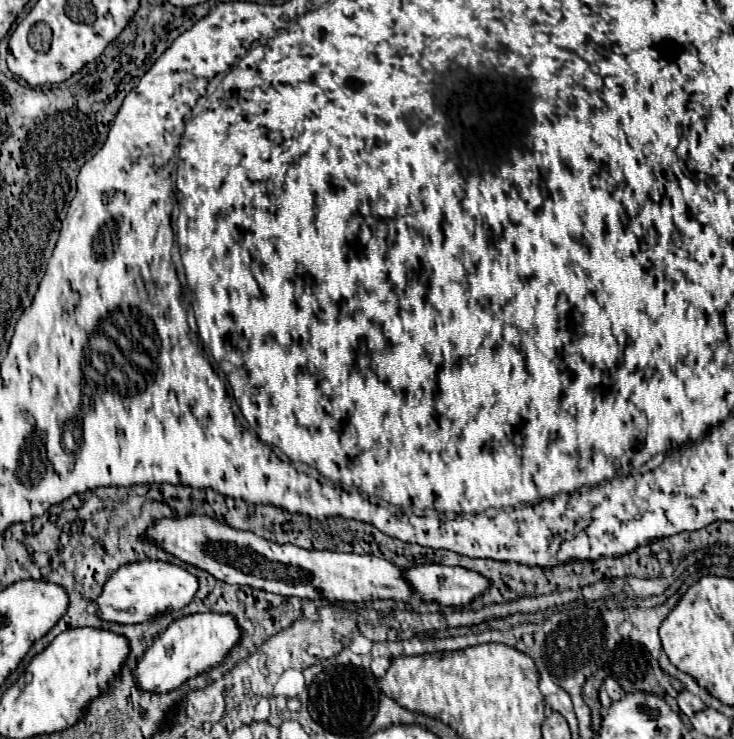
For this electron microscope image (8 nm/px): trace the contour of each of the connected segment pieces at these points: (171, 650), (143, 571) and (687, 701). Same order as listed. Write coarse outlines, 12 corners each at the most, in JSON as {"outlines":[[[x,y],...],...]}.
{"outlines":[[[231,614],[177,618],[137,660],[145,692],[217,666],[241,636]],[[159,560],[123,564],[95,598],[103,622],[181,610],[197,578]],[[679,692],[677,704],[685,716],[705,708],[699,696]]]}

